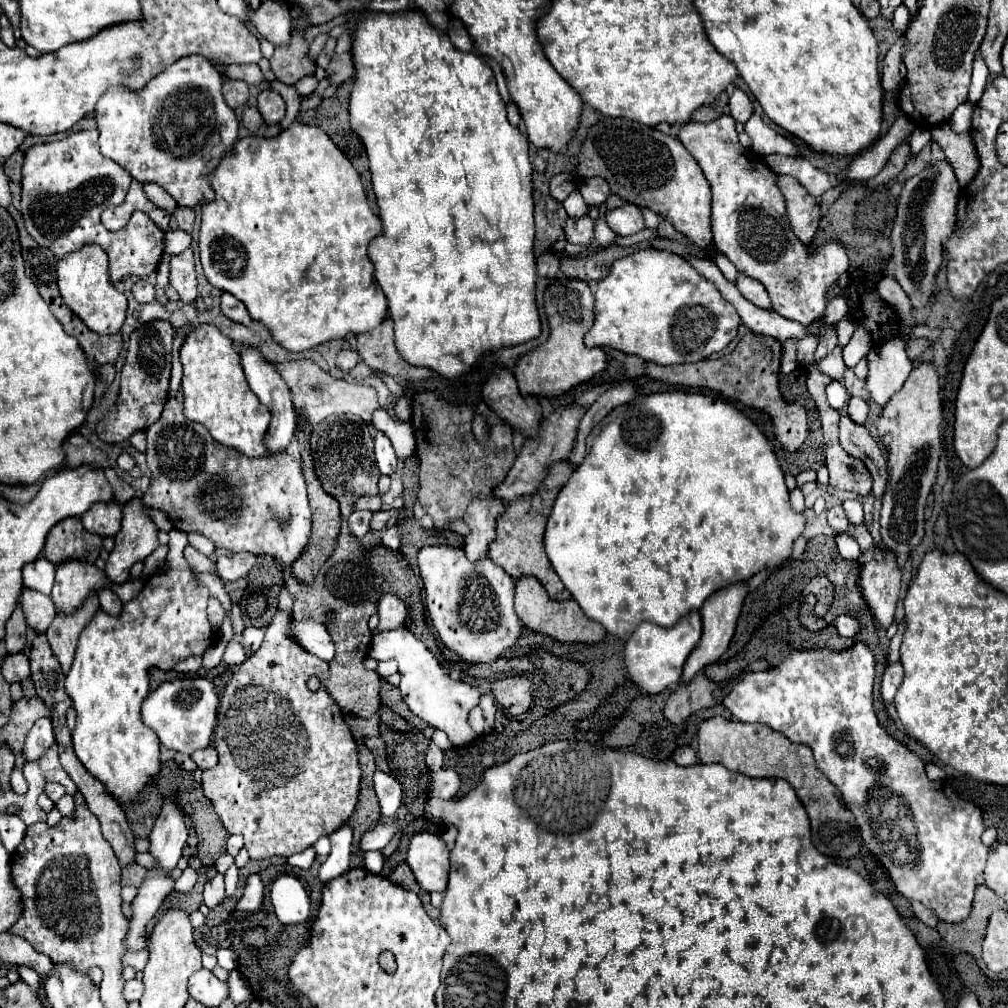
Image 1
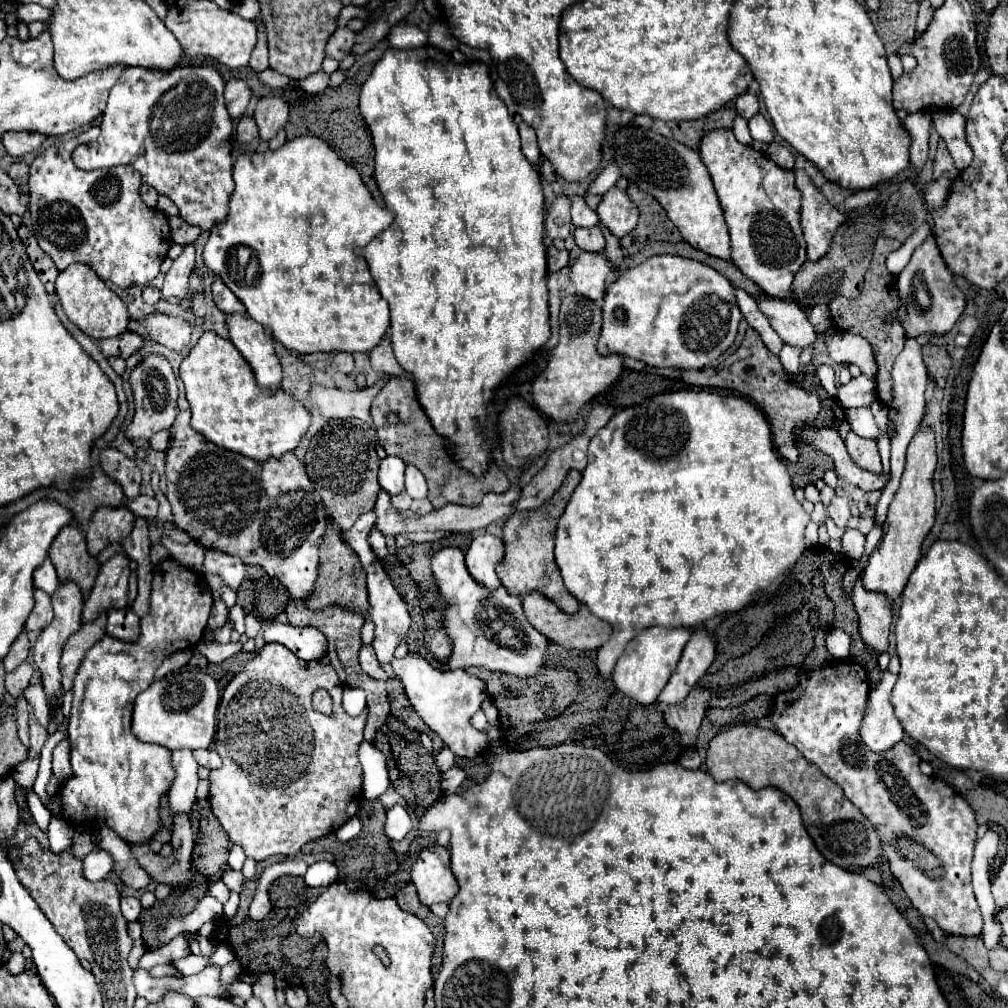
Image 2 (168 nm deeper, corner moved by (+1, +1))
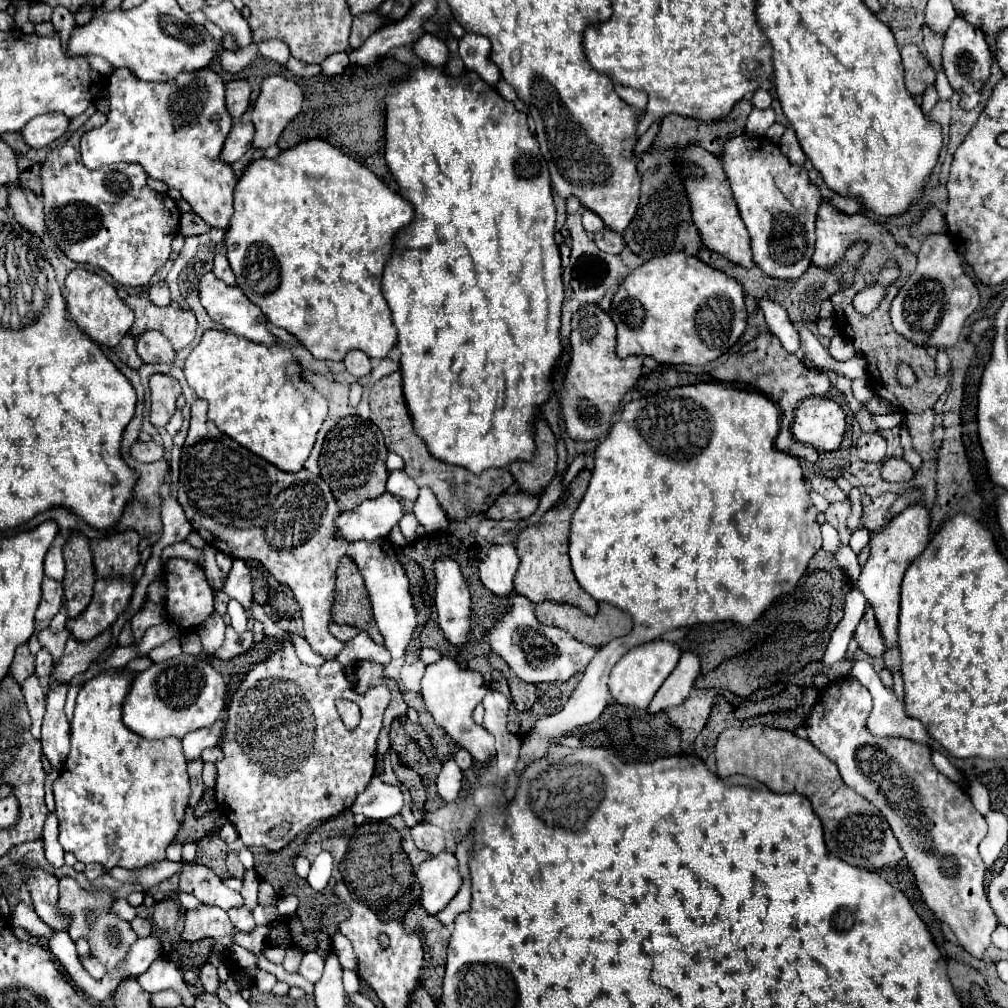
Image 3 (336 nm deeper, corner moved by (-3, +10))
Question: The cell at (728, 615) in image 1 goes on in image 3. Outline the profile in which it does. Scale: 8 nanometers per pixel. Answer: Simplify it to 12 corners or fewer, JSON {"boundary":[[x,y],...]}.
{"boundary":[[681,655],[647,711],[681,705],[701,673],[699,655]]}

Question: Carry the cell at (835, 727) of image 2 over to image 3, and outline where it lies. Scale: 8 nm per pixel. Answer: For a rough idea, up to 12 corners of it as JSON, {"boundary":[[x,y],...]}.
{"boundary":[[821,691],[807,739],[891,825],[929,909],[983,959],[987,823],[929,745]]}

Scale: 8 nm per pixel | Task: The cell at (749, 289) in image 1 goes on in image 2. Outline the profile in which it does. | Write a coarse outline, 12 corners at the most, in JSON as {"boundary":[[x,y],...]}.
{"boundary":[[769,298],[757,304],[785,344],[805,350],[813,326],[797,304]]}

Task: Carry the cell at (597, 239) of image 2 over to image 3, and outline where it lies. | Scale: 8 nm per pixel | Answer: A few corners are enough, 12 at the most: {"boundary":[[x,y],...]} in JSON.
{"boundary":[[603,227],[593,241],[601,251],[617,255],[625,249],[619,233]]}

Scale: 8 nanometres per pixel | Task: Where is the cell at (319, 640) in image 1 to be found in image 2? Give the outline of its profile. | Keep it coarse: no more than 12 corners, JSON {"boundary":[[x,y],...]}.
{"boundary":[[273,622],[263,630],[297,658],[323,660],[327,638],[317,628]]}

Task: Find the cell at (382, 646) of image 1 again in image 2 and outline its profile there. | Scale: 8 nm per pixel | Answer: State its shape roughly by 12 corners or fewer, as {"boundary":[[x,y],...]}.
{"boundary":[[393,660],[415,712],[455,756],[487,736],[469,722],[487,696],[465,670]]}

